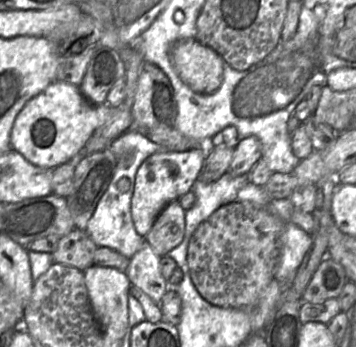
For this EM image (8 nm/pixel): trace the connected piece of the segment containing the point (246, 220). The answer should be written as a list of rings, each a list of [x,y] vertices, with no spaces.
[[[235,201],[214,211],[192,234],[187,252],[190,276],[199,294],[210,304],[252,309],[274,279],[281,254],[281,235],[287,222],[261,205]]]

